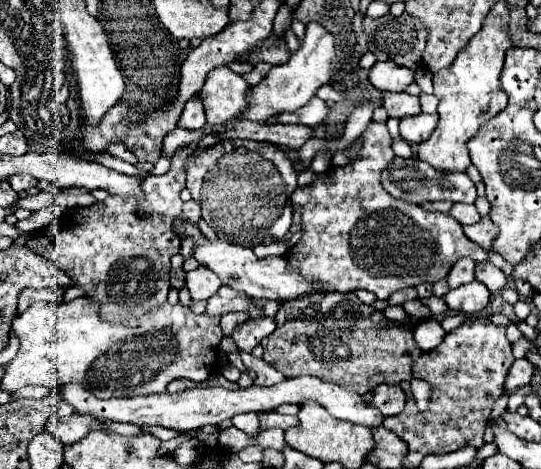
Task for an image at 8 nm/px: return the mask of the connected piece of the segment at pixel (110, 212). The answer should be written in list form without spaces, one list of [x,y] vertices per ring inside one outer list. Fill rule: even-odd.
[[[214,129],[214,135],[202,135],[196,143],[180,147],[172,155],[172,165],[166,175],[146,177],[142,181],[142,199],[118,199],[116,195],[110,195],[104,201],[102,215],[90,213],[86,207],[66,211],[52,227],[34,233],[28,239],[28,247],[46,259],[52,259],[84,289],[88,299],[96,299],[100,303],[102,319],[138,327],[138,319],[152,307],[162,305],[170,291],[170,259],[180,249],[172,219],[182,211],[180,193],[186,187],[186,159],[194,155],[194,151],[220,143],[220,133],[222,131]],[[140,209],[148,217],[138,217]]]

